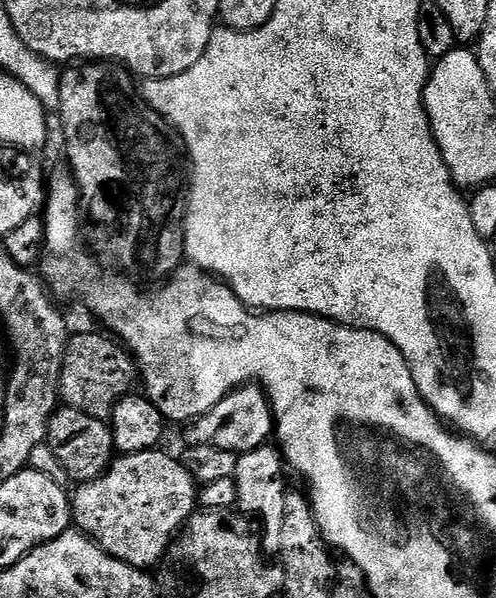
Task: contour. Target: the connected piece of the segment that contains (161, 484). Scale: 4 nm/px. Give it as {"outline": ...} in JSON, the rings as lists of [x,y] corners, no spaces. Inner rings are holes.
{"outline":[[[154,448],[114,457],[108,470],[95,480],[80,483],[71,494],[72,525],[92,542],[107,551],[112,558],[138,568],[153,568],[164,559],[179,531],[193,517],[199,506],[199,486],[176,457]]]}

